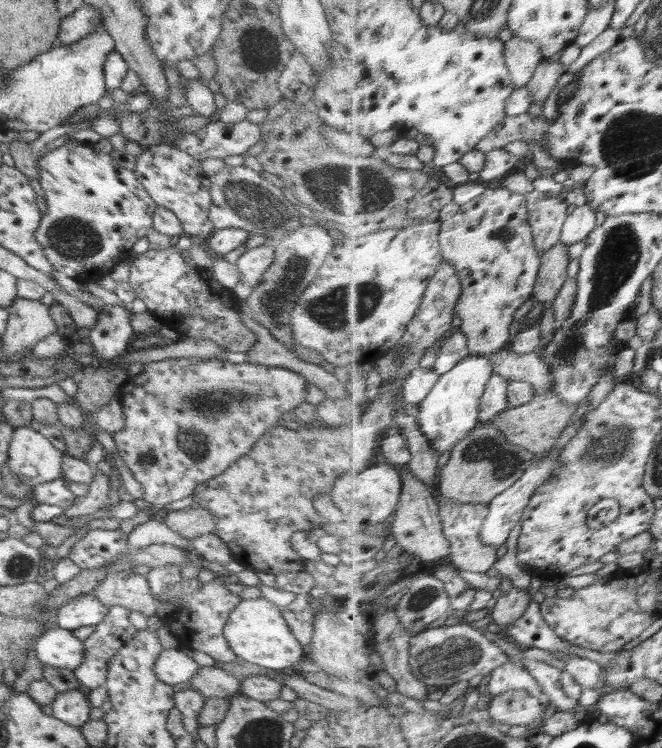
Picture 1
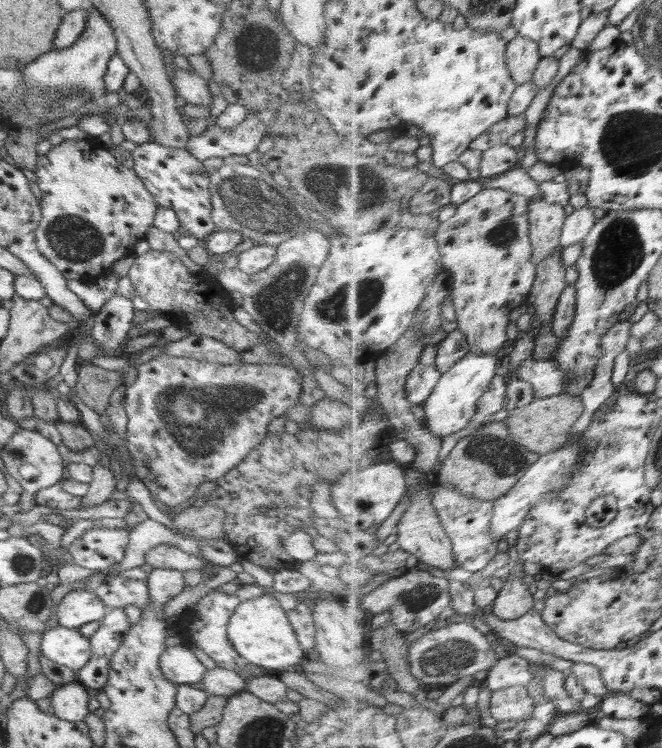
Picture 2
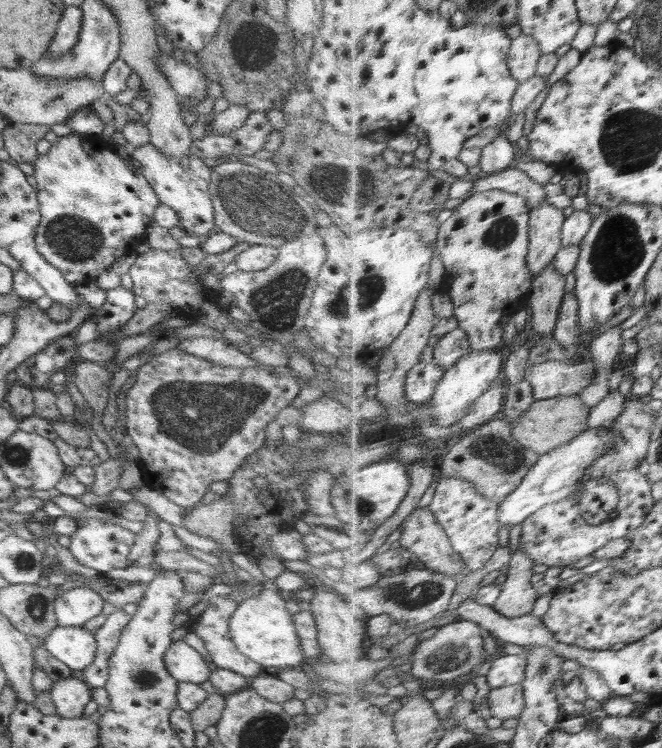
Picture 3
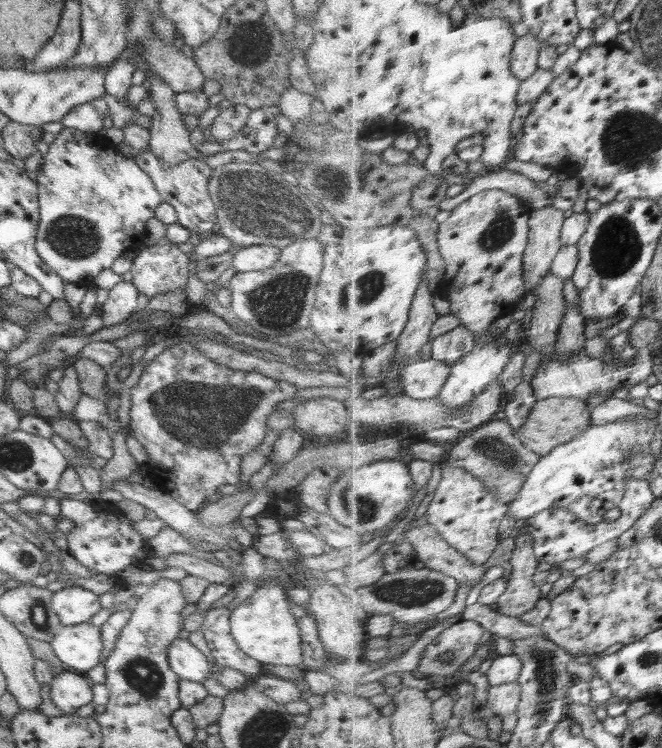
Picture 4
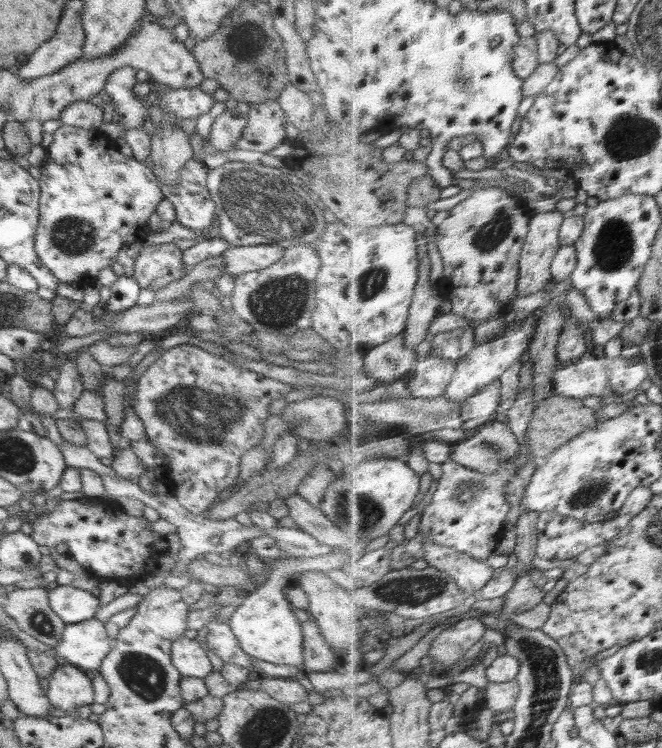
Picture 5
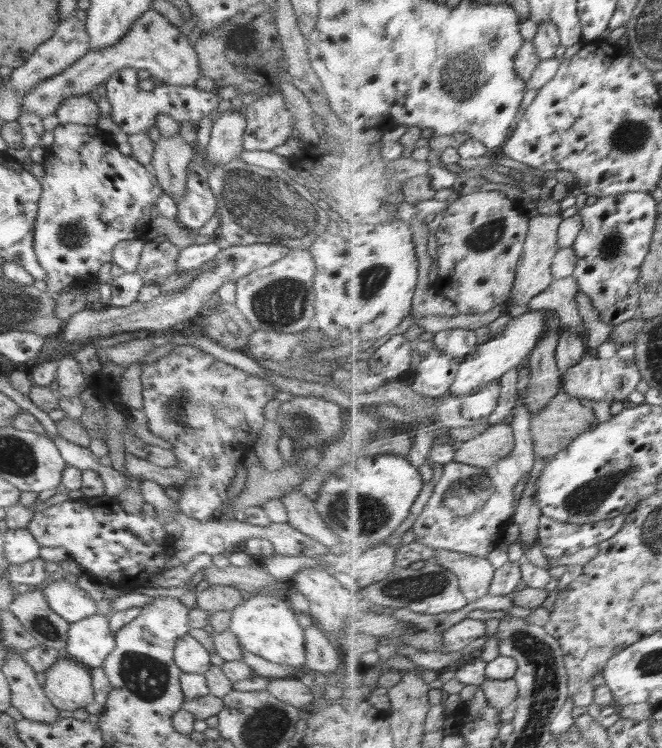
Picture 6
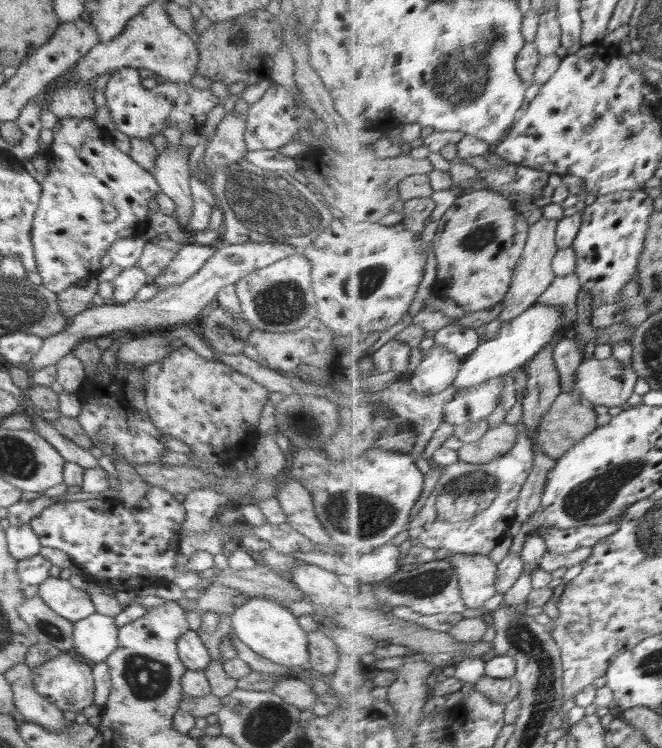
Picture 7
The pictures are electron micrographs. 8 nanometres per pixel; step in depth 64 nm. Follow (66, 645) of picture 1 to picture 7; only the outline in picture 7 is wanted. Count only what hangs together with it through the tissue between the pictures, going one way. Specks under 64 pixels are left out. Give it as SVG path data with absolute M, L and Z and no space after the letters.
M95 613L73 623L74 654L91 665L105 662L118 648L118 629L114 618Z

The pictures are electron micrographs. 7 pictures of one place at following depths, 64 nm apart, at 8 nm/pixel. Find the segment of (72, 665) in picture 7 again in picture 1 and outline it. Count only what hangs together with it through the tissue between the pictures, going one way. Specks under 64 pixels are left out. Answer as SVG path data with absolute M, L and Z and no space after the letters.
M78 689L59 692L52 701L52 716L67 725L81 728L88 722L91 705L85 694Z

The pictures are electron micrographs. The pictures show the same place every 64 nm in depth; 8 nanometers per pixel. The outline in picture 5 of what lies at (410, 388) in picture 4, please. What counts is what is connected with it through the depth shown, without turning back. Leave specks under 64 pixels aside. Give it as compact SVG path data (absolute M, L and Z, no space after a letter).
M433 352L426 358L422 357L408 375L408 388L412 396L424 399L443 396L454 381L458 364L454 360L440 358Z

